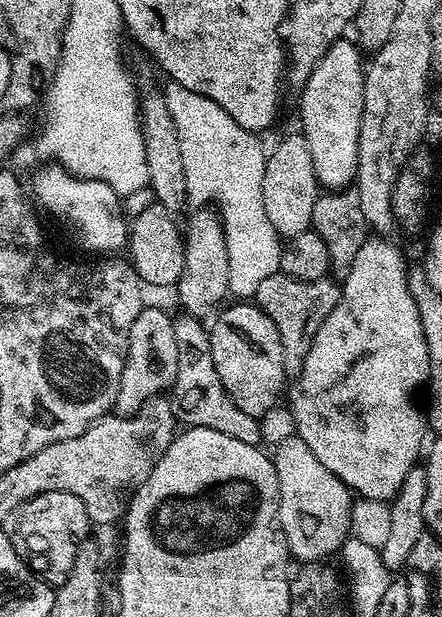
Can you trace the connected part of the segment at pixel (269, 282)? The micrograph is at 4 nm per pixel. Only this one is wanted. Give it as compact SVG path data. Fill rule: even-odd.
M277 273L268 276L262 282L261 288L257 288L253 302L263 310L269 319L273 320L274 327L277 328L278 335L281 336L281 347L284 353L284 372L288 379L294 380L301 376L305 368L305 356L309 356L309 348L313 344L313 336L317 336L317 328L325 324L325 316L333 312L333 308L338 304L341 297L341 286L338 281L334 282L334 277L328 276L321 280L297 280L293 276L285 273Z

